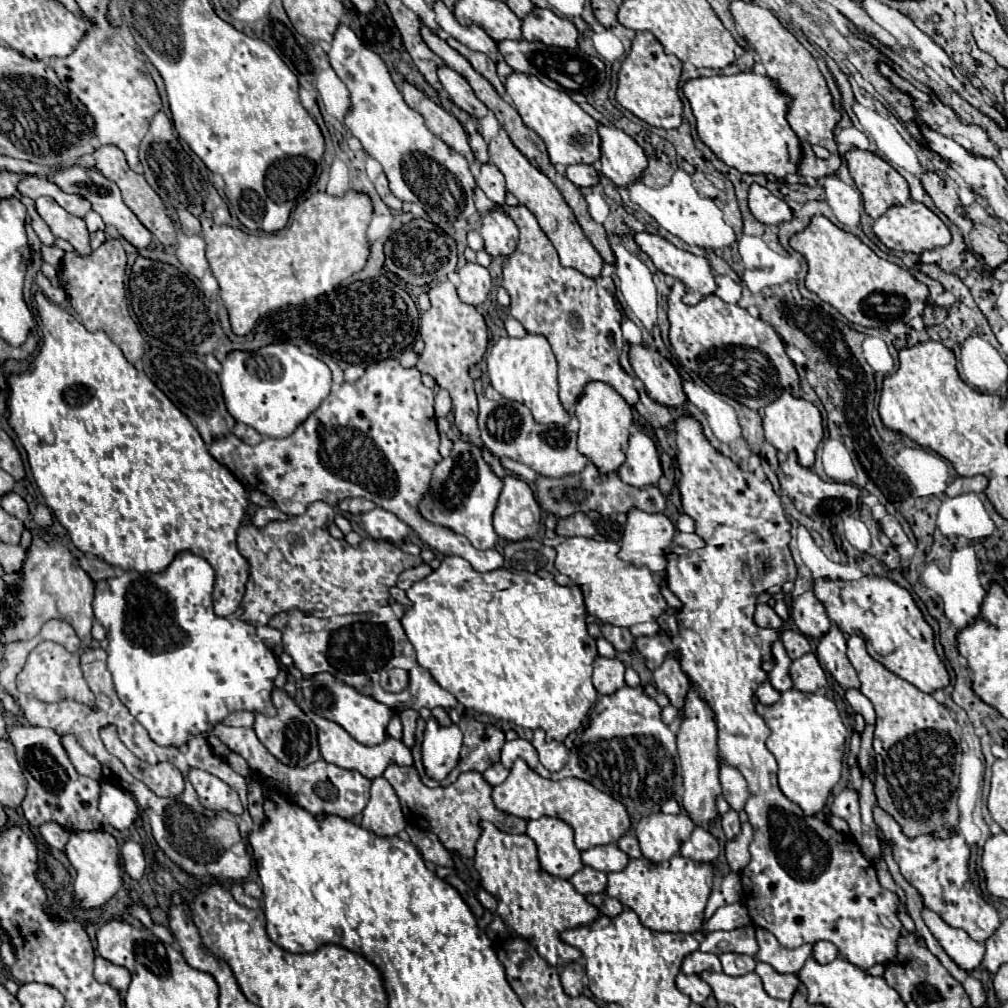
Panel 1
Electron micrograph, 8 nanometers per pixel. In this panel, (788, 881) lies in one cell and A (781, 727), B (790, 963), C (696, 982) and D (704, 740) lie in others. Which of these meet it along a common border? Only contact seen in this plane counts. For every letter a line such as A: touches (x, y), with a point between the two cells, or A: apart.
A: touches (777, 763)
B: touches (778, 940)
C: apart
D: touches (714, 719)

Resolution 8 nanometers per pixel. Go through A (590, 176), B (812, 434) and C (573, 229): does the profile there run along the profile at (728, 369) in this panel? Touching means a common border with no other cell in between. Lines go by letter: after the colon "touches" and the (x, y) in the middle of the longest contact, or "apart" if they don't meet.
A: apart
B: touches (779, 396)
C: apart

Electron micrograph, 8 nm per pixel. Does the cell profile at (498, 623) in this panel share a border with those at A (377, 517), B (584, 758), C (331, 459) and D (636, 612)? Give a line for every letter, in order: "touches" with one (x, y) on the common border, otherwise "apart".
A: apart
B: touches (591, 709)
C: touches (470, 563)
D: touches (582, 596)

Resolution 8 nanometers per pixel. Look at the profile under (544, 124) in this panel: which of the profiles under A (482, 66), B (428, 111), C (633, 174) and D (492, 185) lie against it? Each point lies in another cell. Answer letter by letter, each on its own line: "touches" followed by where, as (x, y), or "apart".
A: touches (505, 89)
B: apart
C: touches (600, 143)
D: apart

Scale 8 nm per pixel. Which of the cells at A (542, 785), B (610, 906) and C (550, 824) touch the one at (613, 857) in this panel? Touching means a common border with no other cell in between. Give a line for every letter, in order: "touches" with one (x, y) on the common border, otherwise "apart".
A: touches (598, 845)
B: apart
C: touches (581, 859)

